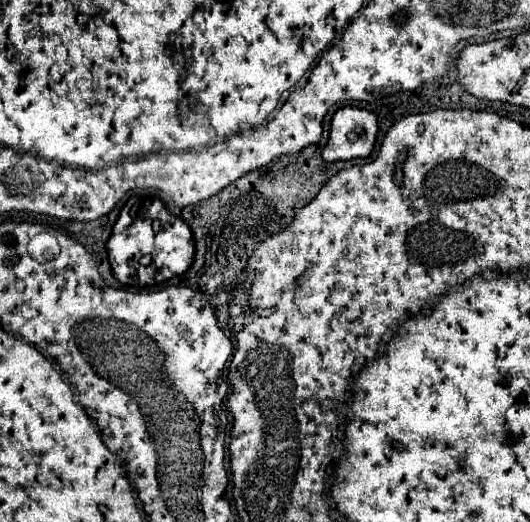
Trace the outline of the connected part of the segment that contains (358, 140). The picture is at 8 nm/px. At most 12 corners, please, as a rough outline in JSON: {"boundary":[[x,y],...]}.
{"boundary":[[372,111],[334,113],[324,161],[368,157],[378,119]]}

